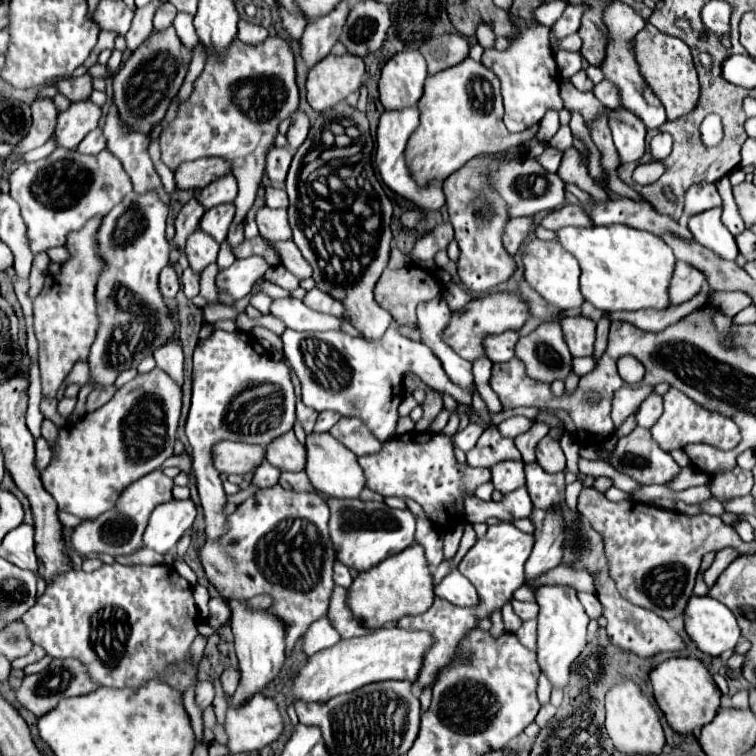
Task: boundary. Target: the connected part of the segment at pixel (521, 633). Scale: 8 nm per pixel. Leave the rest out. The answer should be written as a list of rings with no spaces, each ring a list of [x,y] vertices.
[[[536,619],[524,621],[522,627],[516,631],[516,637],[524,647],[528,647],[530,651],[536,651]]]

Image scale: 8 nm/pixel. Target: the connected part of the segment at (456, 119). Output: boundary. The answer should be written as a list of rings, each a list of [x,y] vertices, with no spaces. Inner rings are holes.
[[[464,59],[462,63],[448,67],[436,75],[430,75],[424,85],[424,95],[418,101],[420,125],[408,139],[404,159],[412,179],[418,185],[432,181],[444,181],[464,161],[480,153],[498,153],[535,138],[539,129],[536,124],[526,131],[514,134],[502,123],[502,95],[500,81],[482,63]]]

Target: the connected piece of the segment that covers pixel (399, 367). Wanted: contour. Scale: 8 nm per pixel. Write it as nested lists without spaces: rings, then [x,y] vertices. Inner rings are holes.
[[[286,329],[282,333],[284,357],[286,363],[294,369],[300,387],[302,401],[306,407],[316,411],[332,409],[346,417],[360,417],[368,429],[384,443],[396,435],[398,405],[402,401],[402,377],[406,371],[420,367],[420,379],[426,379],[426,385],[454,397],[460,405],[466,405],[468,417],[474,417],[470,411],[472,397],[468,389],[454,385],[440,365],[440,359],[430,359],[430,349],[422,343],[412,343],[406,337],[398,337],[396,331],[388,329],[382,339],[360,339],[350,337],[344,331],[294,331]],[[366,347],[366,349],[364,349]],[[332,349],[338,353],[338,359],[332,359]],[[394,393],[394,409],[392,409]]]

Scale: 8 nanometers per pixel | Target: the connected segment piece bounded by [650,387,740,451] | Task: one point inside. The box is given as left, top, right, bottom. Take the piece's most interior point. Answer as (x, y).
(683, 421)

